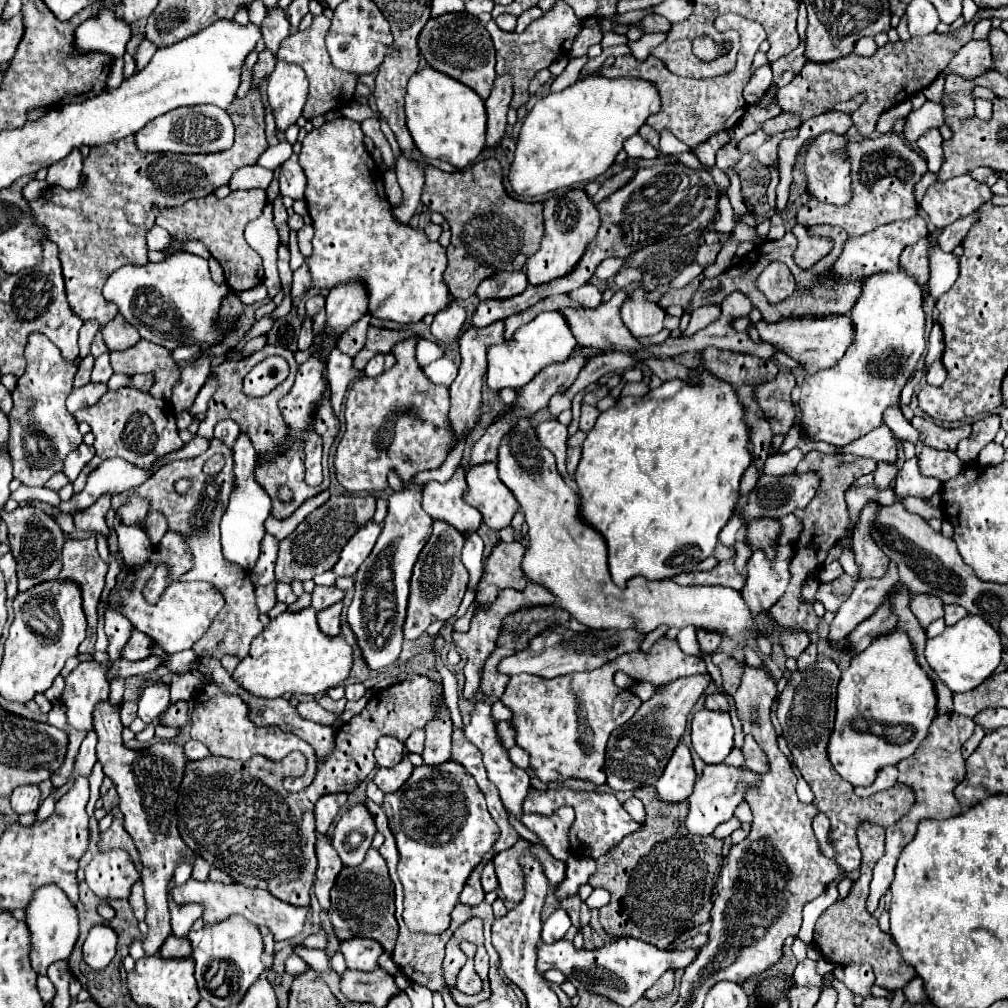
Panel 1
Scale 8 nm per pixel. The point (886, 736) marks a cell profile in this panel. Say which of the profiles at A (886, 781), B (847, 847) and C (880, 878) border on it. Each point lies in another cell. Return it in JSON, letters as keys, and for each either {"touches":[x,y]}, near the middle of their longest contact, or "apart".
{"A":{"touches":[874,776]},"B":{"touches":[830,737]},"C":{"touches":[921,742]}}

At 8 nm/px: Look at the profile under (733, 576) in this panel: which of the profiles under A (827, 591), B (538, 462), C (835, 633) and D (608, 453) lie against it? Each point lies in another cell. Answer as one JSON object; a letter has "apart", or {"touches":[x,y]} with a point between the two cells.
{"A":"apart","B":{"touches":[706,584]},"C":"apart","D":{"touches":[683,573]}}

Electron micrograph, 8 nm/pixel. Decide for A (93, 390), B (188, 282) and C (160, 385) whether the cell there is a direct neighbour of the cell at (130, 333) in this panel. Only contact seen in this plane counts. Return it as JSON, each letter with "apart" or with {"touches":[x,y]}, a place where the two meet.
{"A":"apart","B":{"touches":[130,323]},"C":{"touches":[126,348]}}

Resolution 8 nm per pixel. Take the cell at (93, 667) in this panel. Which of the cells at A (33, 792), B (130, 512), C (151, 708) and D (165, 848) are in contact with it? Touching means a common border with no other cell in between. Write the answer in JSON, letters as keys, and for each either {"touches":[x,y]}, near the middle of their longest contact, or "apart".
{"A":"apart","B":"apart","C":"apart","D":{"touches":[93,712]}}

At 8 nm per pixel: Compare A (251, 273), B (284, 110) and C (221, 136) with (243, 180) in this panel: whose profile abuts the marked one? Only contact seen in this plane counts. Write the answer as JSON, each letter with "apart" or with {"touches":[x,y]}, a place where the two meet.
{"A":{"touches":[249,189]},"B":"apart","C":"apart"}

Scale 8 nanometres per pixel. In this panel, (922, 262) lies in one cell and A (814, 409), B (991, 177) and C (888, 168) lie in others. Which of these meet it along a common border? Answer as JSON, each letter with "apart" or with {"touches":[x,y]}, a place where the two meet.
{"A":{"touches":[914,277]},"B":"apart","C":"apart"}

